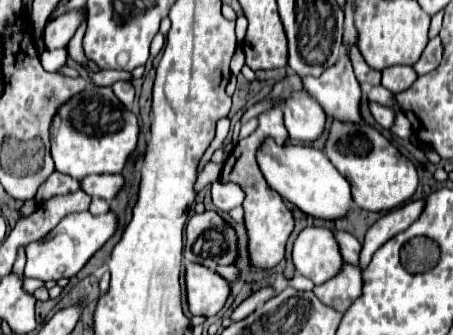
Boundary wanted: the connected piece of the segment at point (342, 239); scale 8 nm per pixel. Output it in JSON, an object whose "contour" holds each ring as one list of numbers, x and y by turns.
{"contour":[[333,230,333,234,335,234,335,240,339,242,339,250,343,254,343,260,357,266,359,252,361,252,361,244,357,242,357,238,351,236,349,232,343,232,343,230]]}

